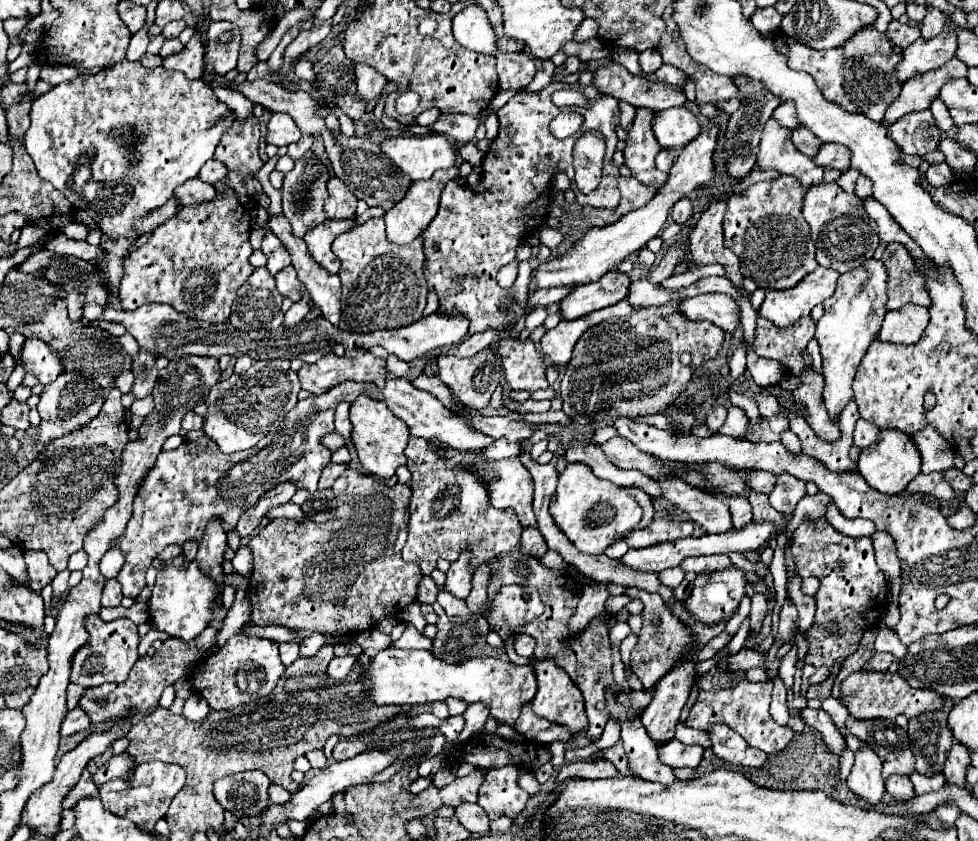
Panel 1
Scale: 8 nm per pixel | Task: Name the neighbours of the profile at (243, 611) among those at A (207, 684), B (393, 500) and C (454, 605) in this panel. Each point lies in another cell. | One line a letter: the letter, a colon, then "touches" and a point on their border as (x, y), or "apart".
A: touches (227, 640)
B: touches (250, 604)
C: apart

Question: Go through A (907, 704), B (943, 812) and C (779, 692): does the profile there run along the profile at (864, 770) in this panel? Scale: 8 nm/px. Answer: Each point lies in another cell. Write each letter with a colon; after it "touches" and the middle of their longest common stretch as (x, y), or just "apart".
A: apart
B: apart
C: apart

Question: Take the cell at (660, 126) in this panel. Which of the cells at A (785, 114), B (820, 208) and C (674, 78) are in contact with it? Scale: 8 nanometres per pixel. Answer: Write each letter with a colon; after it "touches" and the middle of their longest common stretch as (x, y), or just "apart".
A: apart
B: apart
C: apart

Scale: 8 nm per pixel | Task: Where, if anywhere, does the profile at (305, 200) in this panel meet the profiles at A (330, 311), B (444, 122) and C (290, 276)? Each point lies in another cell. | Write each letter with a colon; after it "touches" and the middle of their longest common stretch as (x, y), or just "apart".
A: touches (291, 227)
B: apart
C: apart

